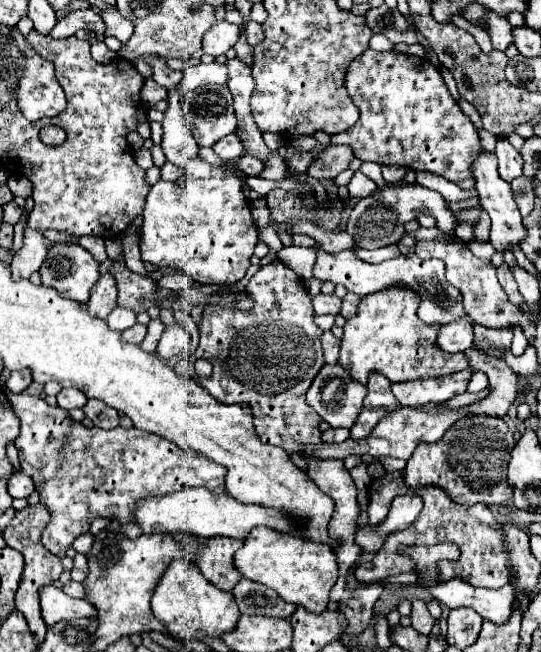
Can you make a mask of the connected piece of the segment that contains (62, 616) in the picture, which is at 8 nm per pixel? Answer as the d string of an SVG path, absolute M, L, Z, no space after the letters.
M54 585L40 589L40 607L46 625L54 625L58 621L78 619L78 617L96 617L96 607L92 607L90 601L68 597L62 589Z

